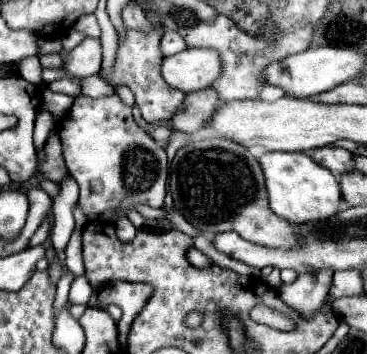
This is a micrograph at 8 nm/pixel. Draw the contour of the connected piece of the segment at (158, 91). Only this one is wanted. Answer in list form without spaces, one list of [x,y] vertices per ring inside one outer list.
[[[127,29],[127,39],[119,39],[119,49],[117,49],[117,61],[113,65],[111,73],[111,85],[127,85],[137,101],[137,107],[141,109],[141,115],[145,121],[167,121],[171,115],[181,107],[185,93],[171,89],[159,69],[161,69],[161,51],[159,51],[159,33],[141,33],[141,31],[131,31]]]

